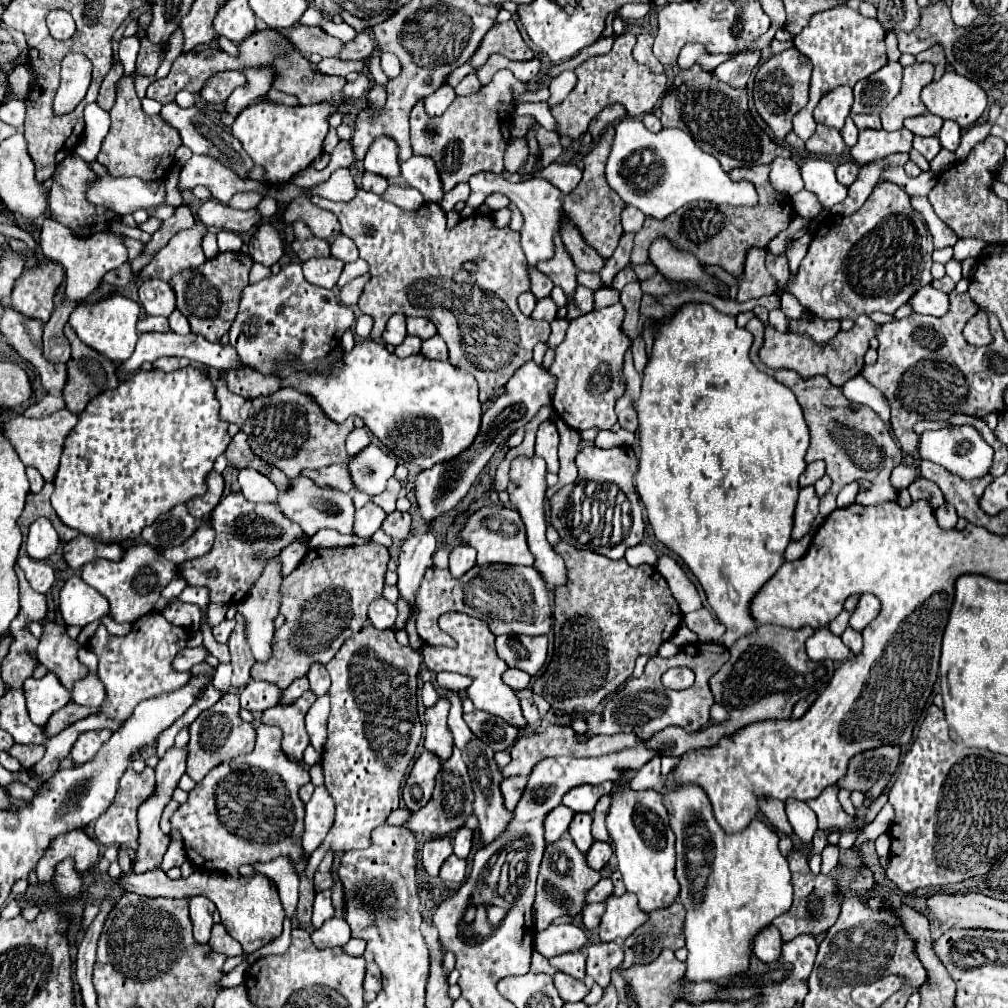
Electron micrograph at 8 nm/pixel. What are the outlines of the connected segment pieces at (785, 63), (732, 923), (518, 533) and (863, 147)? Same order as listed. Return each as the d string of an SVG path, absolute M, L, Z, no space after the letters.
M794 47L764 61L756 73L754 81L754 103L760 117L768 123L774 135L782 141L792 131L792 117L806 107L810 85L810 61L802 57Z
M654 757L648 761L632 779L632 791L646 791L652 789L660 793L664 807L670 815L670 829L676 835L676 879L680 883L680 903L686 907L686 981L704 981L704 979L718 979L726 975L734 975L746 969L750 959L750 941L758 929L772 923L774 917L786 913L792 905L792 883L790 883L790 869L788 861L778 849L778 833L772 831L760 819L750 821L750 825L738 833L724 833L712 813L712 805L698 785L680 785L676 789L668 789L662 781L660 761Z
M482 507L476 511L466 527L460 533L460 541L472 545L478 551L478 565L490 565L490 563L508 563L508 565L532 565L534 555L530 553L526 545L526 529L520 519L520 515L514 509L506 507Z
M866 129L866 131L860 131L858 143L854 147L850 147L850 157L854 159L856 165L862 167L862 165L880 161L892 153L910 151L912 139L914 139L914 135L906 129L900 129L894 133L888 133L884 129L880 129L880 131Z

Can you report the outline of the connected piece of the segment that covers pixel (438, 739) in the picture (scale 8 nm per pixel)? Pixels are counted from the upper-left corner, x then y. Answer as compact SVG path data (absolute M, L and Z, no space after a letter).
M440 699L434 707L426 709L424 747L442 761L446 761L452 755L452 747L454 747L450 741L450 729L446 725L448 709L450 705L446 699Z

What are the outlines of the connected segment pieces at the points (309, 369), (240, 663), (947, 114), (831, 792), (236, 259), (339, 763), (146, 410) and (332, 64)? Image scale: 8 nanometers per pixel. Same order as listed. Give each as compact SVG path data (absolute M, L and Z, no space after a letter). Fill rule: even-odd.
M356 339L352 351L344 351L342 345L338 345L320 361L282 361L282 365L278 365L272 375L280 379L280 387L292 387L300 393L310 395L324 411L324 415L334 423L344 423L350 415L360 417L364 421L364 427L372 431L384 447L388 447L398 459L418 465L420 469L428 469L438 461L456 457L456 453L462 453L462 449L466 449L466 445L470 445L470 441L474 441L474 437L478 435L482 415L482 405L478 401L478 383L474 375L450 365L450 361L428 359L422 353L400 359L394 353L386 351L386 347L378 341ZM338 355L342 355L342 369L334 373Z
M236 613L236 627L228 639L228 647L230 647L230 655L232 655L230 663L234 669L231 684L234 689L240 689L248 683L250 669L256 661L248 643L246 643L246 621L240 613Z
M948 71L940 81L932 81L930 85L926 85L920 99L926 105L928 113L942 119L952 119L962 129L972 127L988 107L984 89L954 71Z
M830 785L815 799L806 801L806 805L818 815L818 829L842 827L844 831L852 831L850 825L856 823L856 817L848 817L838 801L838 785Z
M220 253L214 259L204 261L196 269L184 269L170 279L170 287L176 293L176 307L188 319L190 329L208 341L220 341L224 333L228 333L236 313L238 301L248 285L248 273L252 267L252 259L244 253Z
M372 625L360 629L360 633L352 635L344 641L340 651L334 659L326 665L332 687L330 687L330 717L328 717L328 739L322 749L322 769L326 779L326 789L336 803L336 819L332 829L328 831L322 845L310 855L308 869L300 877L300 901L296 909L298 925L308 925L312 917L312 903L314 903L314 885L312 877L328 849L336 853L344 853L346 849L364 849L370 845L370 833L378 825L386 821L386 817L398 809L400 803L400 781L408 763L414 757L414 751L422 737L422 725L416 711L416 675L420 667L420 653L402 647L392 629L380 631Z
M194 365L174 373L162 369L136 371L116 389L106 389L94 397L64 441L52 493L52 507L60 521L94 541L124 543L140 537L144 527L152 525L174 505L188 503L206 493L206 477L216 457L220 457L232 441L228 423L220 419L218 411L220 405L214 397L210 377Z
M322 59L322 61L316 65L316 71L318 71L318 73L338 75L338 77L346 77L346 75L352 73L352 71L360 73L362 69L364 69L364 63L362 63L362 61L340 61L340 59Z

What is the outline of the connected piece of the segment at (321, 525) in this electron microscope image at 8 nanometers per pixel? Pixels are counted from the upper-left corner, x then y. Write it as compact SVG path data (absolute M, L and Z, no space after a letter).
M300 475L290 483L290 489L278 493L274 503L284 513L284 517L298 523L308 537L312 537L320 529L334 529L338 533L352 533L352 521L354 521L352 497L334 489L334 487L320 487L312 479L306 479Z

